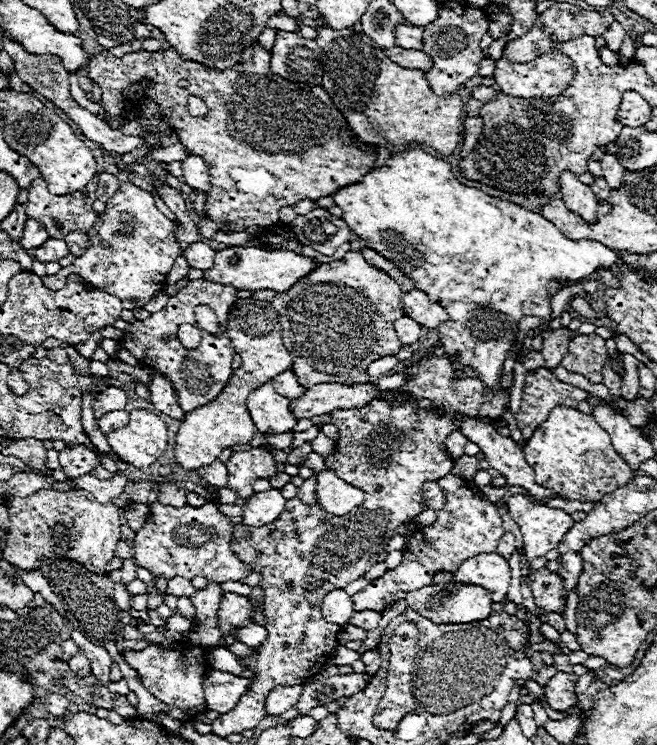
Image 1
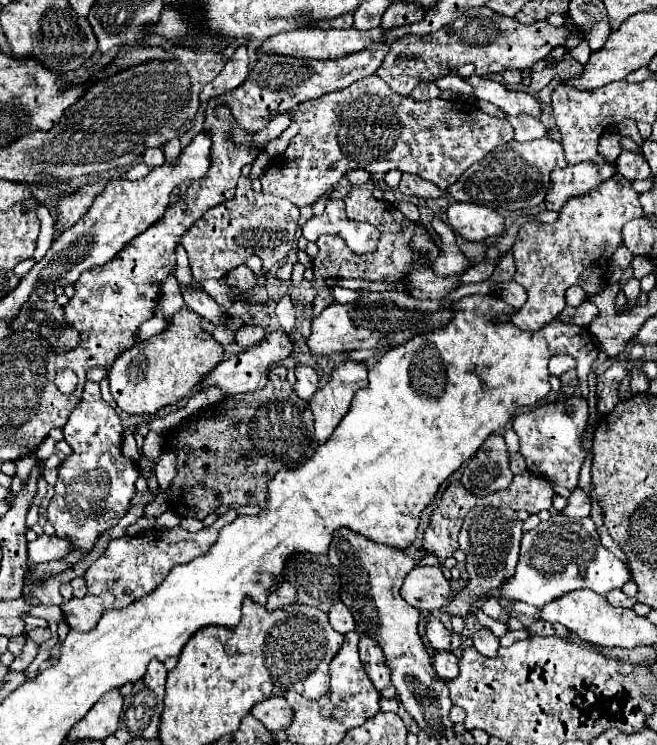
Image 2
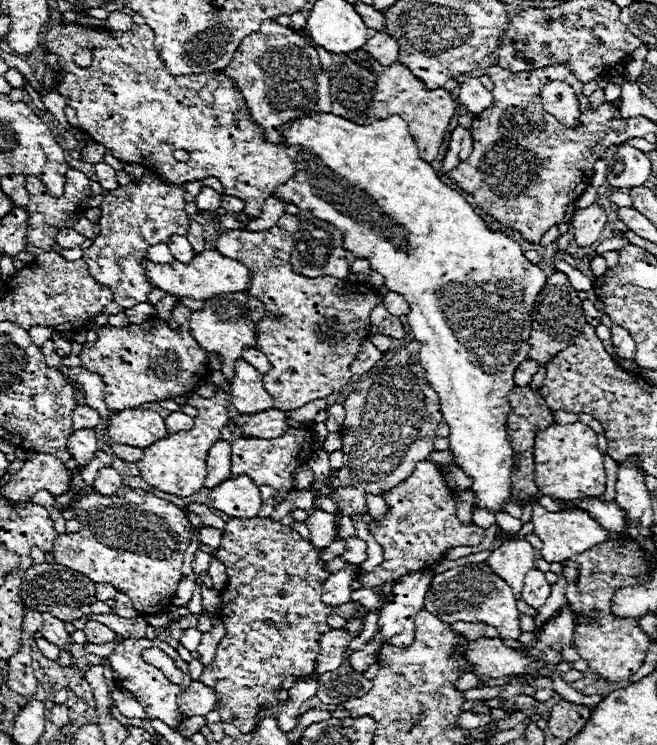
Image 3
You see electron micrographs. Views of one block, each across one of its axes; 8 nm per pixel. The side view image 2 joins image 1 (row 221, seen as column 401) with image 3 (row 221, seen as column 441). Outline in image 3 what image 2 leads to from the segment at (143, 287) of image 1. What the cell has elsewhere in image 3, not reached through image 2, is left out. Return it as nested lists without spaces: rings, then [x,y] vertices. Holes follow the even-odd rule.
[[[152,170],[146,172],[144,180],[140,180],[138,184],[126,184],[126,186],[116,186],[114,190],[108,190],[104,194],[104,200],[100,204],[102,216],[100,216],[100,234],[98,238],[94,238],[92,246],[88,250],[84,250],[84,262],[90,266],[90,274],[94,274],[96,282],[106,284],[112,294],[114,294],[114,302],[120,304],[122,308],[132,308],[140,302],[146,302],[152,288],[150,280],[146,278],[146,272],[142,270],[142,262],[148,258],[148,248],[154,244],[166,244],[174,234],[186,234],[188,230],[188,222],[190,216],[184,212],[184,190],[176,184],[162,184],[158,178],[152,178]]]

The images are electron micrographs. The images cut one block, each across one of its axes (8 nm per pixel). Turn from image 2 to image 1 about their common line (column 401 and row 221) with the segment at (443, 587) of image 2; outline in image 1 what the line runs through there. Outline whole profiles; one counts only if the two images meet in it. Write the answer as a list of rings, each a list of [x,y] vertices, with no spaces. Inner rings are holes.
[[[570,172],[562,174],[562,178],[560,178],[560,198],[564,200],[564,204],[572,212],[584,216],[588,222],[596,220],[596,208],[598,208],[596,196],[592,194],[590,186],[586,186],[578,180],[576,174],[570,174]]]

